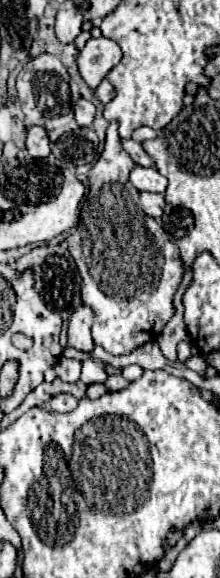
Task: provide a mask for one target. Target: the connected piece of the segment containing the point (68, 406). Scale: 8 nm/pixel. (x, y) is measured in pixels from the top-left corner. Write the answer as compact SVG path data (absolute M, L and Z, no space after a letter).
M56 394L50 398L50 410L52 412L72 412L76 408L78 400L72 394Z

